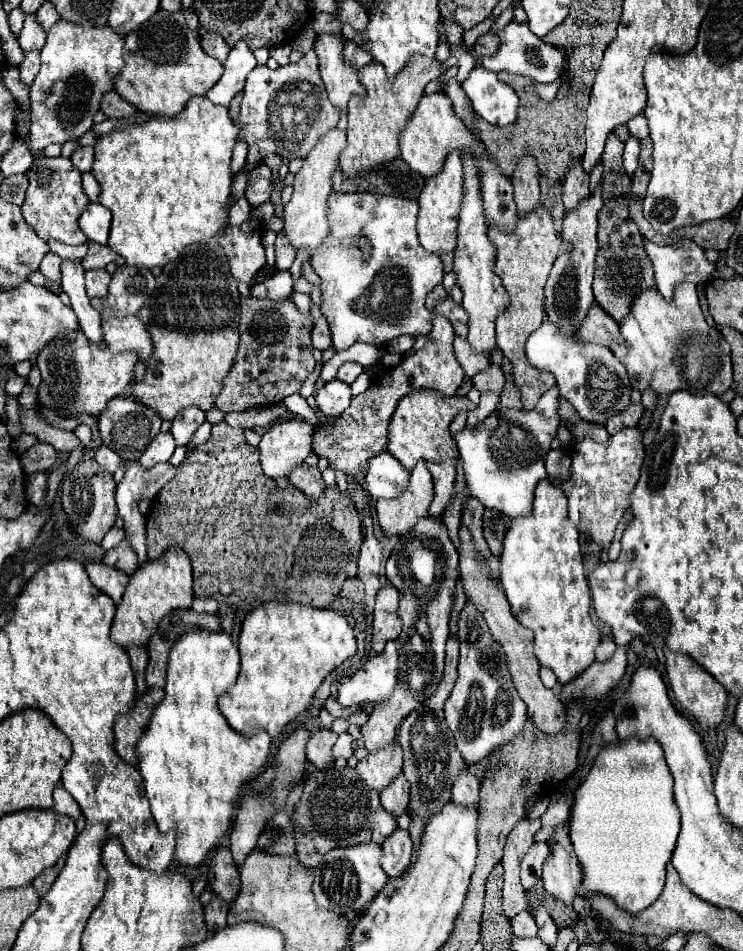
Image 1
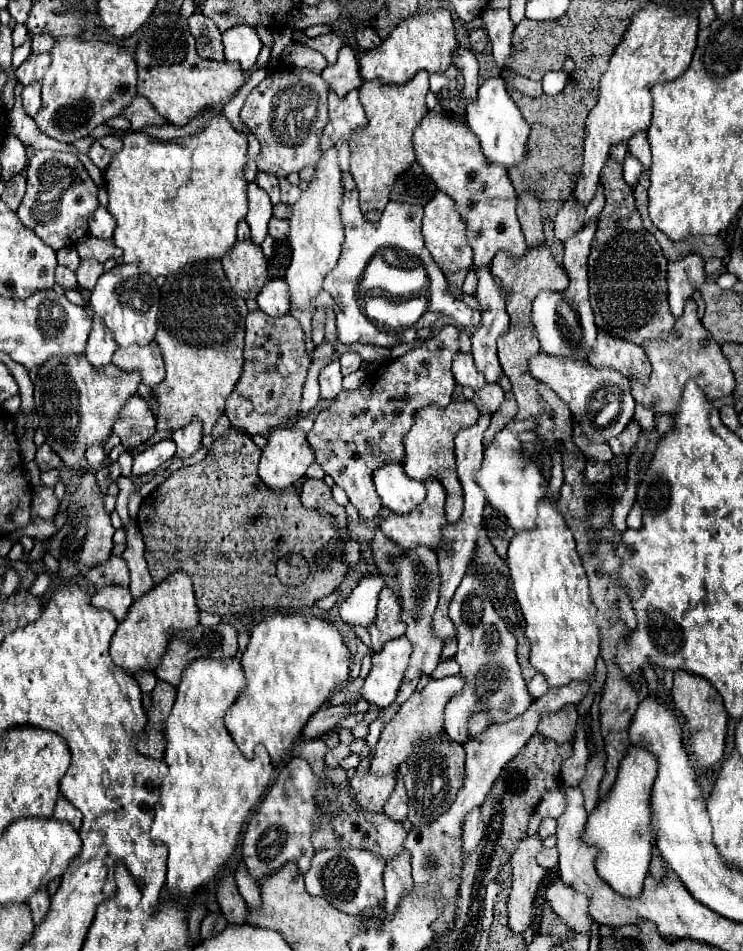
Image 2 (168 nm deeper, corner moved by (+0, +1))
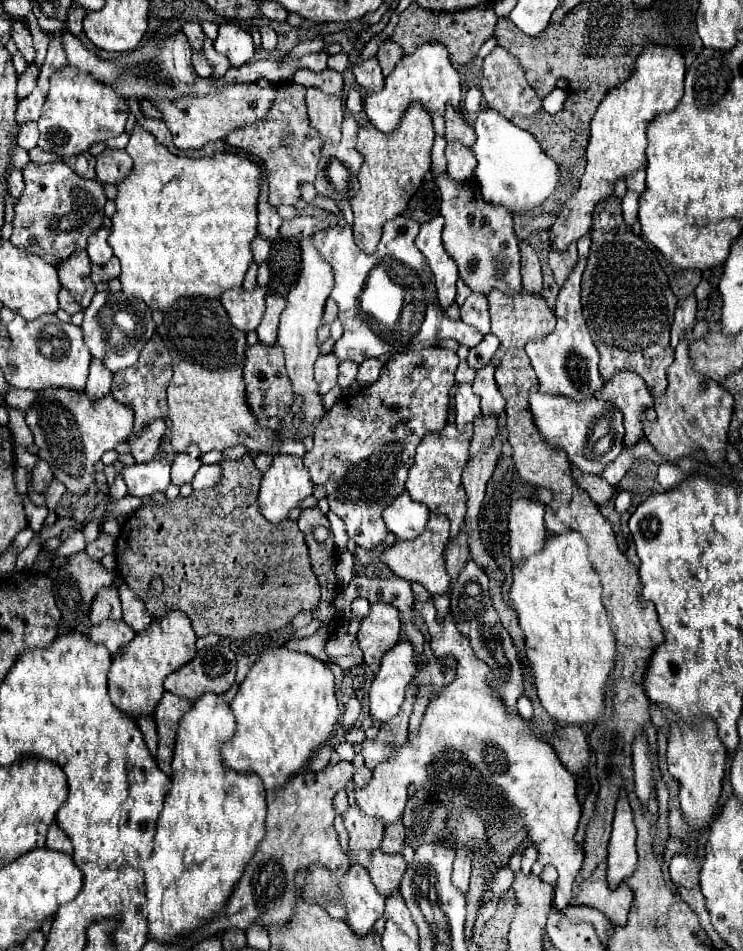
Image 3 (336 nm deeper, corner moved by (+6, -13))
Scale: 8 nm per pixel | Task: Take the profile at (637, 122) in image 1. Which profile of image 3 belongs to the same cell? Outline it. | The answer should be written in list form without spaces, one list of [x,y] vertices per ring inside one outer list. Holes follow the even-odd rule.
[[[640,168],[638,172],[634,172],[634,174],[630,174],[630,176],[626,176],[626,186],[630,188],[630,190],[636,190],[638,194],[644,190],[644,168]]]

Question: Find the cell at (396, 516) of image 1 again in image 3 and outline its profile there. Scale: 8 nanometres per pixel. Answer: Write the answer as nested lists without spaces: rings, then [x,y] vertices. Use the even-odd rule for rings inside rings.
[[[436,512],[430,514],[430,520],[422,532],[422,536],[416,536],[414,540],[396,540],[394,546],[388,546],[382,554],[380,560],[400,578],[404,580],[414,580],[420,582],[428,592],[432,594],[442,594],[448,592],[450,578],[446,574],[446,564],[444,564],[444,546],[448,542],[448,530],[450,522],[446,516],[438,516]]]

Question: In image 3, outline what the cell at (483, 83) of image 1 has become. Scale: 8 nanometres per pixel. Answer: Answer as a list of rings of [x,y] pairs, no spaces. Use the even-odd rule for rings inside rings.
[[[484,108],[478,114],[474,130],[478,136],[470,146],[474,158],[478,160],[474,178],[486,202],[502,204],[510,212],[526,212],[540,206],[554,192],[558,184],[558,166],[542,152],[530,132],[514,126],[506,116],[494,112],[492,108]]]

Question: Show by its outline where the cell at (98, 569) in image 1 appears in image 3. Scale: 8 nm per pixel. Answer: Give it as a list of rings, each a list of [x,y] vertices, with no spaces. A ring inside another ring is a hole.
[[[104,620],[102,624],[92,626],[88,636],[94,642],[106,644],[110,654],[116,654],[120,650],[120,646],[130,642],[136,634],[132,632],[132,628],[126,628],[124,620]]]

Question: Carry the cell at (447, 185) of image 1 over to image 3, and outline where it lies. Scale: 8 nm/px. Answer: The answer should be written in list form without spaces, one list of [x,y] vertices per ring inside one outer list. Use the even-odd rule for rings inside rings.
[[[436,216],[424,222],[420,228],[420,234],[416,236],[416,246],[428,260],[428,266],[434,274],[434,282],[438,288],[438,300],[446,310],[456,296],[458,268],[442,244],[442,226],[444,226],[442,216]]]

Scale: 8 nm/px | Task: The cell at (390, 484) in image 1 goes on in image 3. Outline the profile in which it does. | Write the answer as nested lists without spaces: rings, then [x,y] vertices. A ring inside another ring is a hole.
[[[402,492],[400,496],[396,496],[382,512],[382,518],[388,530],[400,540],[416,538],[424,530],[428,516],[430,516],[428,506],[414,502],[408,496],[408,492]]]

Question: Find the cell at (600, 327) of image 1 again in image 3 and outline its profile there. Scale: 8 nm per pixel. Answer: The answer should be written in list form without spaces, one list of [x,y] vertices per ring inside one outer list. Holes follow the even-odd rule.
[[[616,372],[610,380],[604,380],[602,388],[596,392],[598,398],[612,400],[624,414],[624,444],[632,446],[636,444],[644,432],[642,422],[654,420],[654,400],[650,396],[650,390],[646,388],[646,382],[636,372]]]

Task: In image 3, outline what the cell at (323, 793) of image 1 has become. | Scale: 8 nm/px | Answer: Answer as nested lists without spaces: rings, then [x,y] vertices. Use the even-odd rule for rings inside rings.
[[[378,848],[378,852],[354,852],[348,850],[348,860],[350,864],[362,864],[378,888],[380,894],[388,896],[394,890],[398,890],[402,874],[406,870],[406,860],[402,854],[390,856]]]

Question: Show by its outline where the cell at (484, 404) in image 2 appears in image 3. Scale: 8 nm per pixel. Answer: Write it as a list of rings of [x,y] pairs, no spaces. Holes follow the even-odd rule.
[[[480,416],[474,420],[474,438],[470,444],[470,454],[480,454],[484,452],[496,434],[496,416]]]

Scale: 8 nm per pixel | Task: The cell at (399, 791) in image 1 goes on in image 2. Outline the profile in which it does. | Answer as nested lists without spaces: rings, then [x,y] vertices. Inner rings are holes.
[[[398,780],[392,796],[388,798],[388,802],[384,806],[384,814],[396,822],[402,822],[406,818],[406,808],[408,808],[408,798],[406,798],[406,790],[404,790],[404,782]]]

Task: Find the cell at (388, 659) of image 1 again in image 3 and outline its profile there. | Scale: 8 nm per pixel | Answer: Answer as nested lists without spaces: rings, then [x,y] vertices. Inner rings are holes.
[[[400,640],[392,650],[382,656],[380,670],[368,692],[370,716],[378,722],[388,722],[400,710],[404,690],[416,676],[416,664],[412,662],[414,648],[408,640]]]

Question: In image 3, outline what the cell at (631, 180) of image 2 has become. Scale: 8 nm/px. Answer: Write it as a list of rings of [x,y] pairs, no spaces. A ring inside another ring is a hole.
[[[626,192],[626,196],[622,198],[622,212],[624,212],[624,220],[628,224],[628,228],[638,220],[638,194],[636,192]]]

